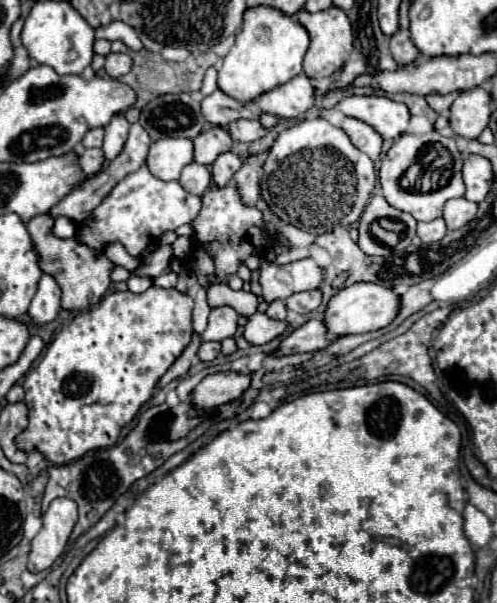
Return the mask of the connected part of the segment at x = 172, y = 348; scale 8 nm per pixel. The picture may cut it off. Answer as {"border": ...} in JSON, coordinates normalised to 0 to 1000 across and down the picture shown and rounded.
{"border":[[[306,471],[294,484],[286,488],[270,488],[262,481],[254,484],[221,484],[213,488],[193,507],[185,507],[181,514],[157,521],[145,527],[145,534],[137,534],[133,541],[125,541],[125,547],[113,554],[113,561],[105,564],[105,570],[97,574],[93,587],[85,590],[85,597],[76,600],[76,607],[68,610],[68,617],[60,617],[48,630],[48,647],[52,647],[52,673],[56,673],[56,706],[52,713],[44,713],[36,723],[32,723],[32,740],[40,746],[48,746],[52,753],[60,750],[80,750],[97,766],[105,769],[137,769],[161,756],[169,756],[173,750],[181,746],[193,746],[193,743],[217,743],[217,740],[229,740],[241,726],[241,716],[249,706],[258,706],[270,690],[278,687],[278,680],[310,657],[314,650],[314,637],[318,630],[334,620],[334,614],[354,600],[354,594],[366,587],[366,580],[378,574],[382,561],[386,561],[386,507],[390,507],[390,498],[366,484],[358,484],[354,478],[350,481],[334,481],[334,478],[322,478],[314,471]]]}

